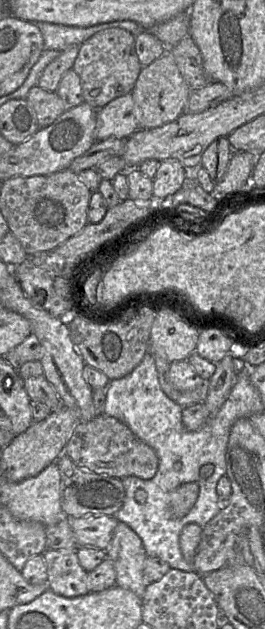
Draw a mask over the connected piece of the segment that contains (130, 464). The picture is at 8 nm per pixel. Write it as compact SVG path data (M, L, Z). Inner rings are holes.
M103 413L77 424L67 441L64 454L83 470L119 479L135 476L148 480L153 478L158 469L156 452L124 423Z

